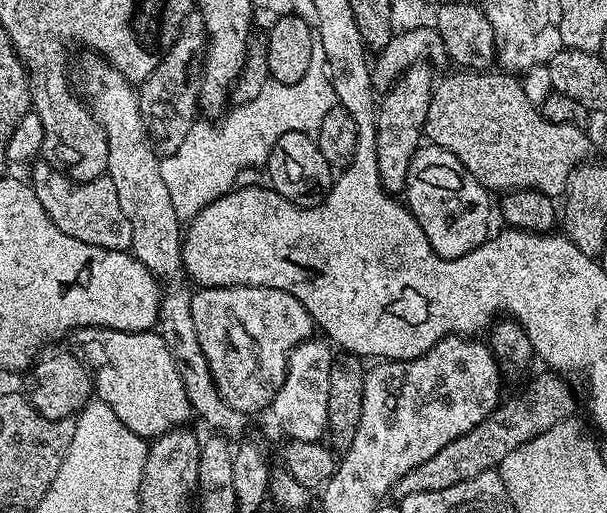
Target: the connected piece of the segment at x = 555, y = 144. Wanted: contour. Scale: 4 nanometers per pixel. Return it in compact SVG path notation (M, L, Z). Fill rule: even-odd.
M453 71L450 77L436 82L431 107L427 111L424 136L440 149L451 151L470 175L486 190L534 189L557 199L573 170L586 160L589 137L579 125L551 123L538 106L527 99L520 80L505 71Z

